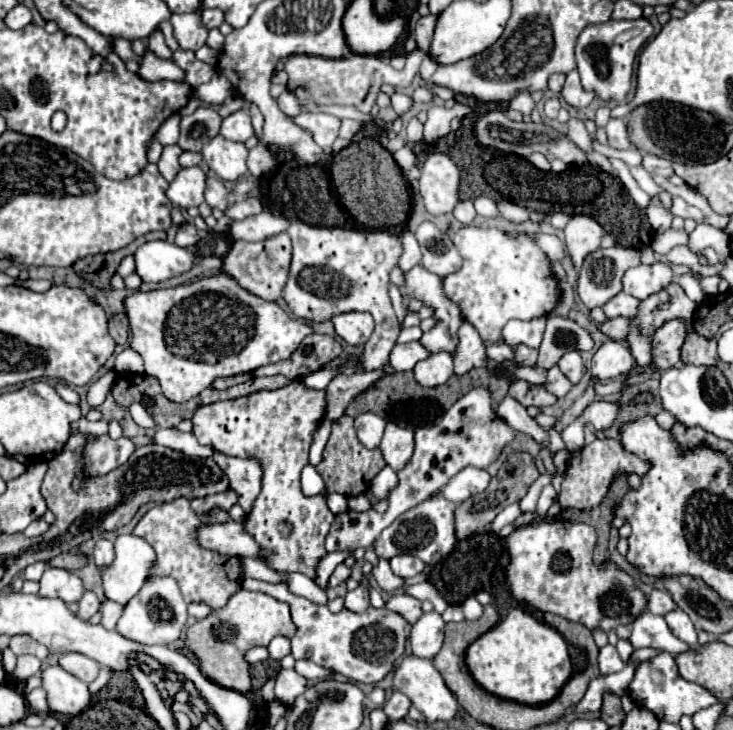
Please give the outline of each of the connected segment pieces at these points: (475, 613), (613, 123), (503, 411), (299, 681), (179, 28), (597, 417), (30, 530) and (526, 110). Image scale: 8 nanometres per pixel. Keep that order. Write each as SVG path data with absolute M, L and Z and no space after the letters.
M468 598L468 602L462 604L462 610L464 610L464 616L468 620L478 620L482 616L482 612L484 612L484 606L476 598Z
M610 118L606 124L606 134L608 134L608 144L618 150L628 150L632 148L628 134L626 134L626 120L624 118Z
M506 396L504 402L498 406L498 414L500 414L500 418L504 418L514 430L532 436L540 446L546 446L546 448L550 446L550 436L546 434L546 430L542 430L542 428L536 424L536 420L528 416L526 408L520 406L514 398Z
M282 668L276 676L276 698L284 704L292 704L304 690L308 688L308 680L300 676L294 668Z
M198 12L172 14L170 22L174 26L174 38L178 40L180 50L198 50L200 46L206 44L208 30L204 26L200 26Z
M594 400L592 404L588 404L588 408L584 410L584 418L586 422L590 422L598 432L608 430L614 420L620 416L622 404L620 402L608 402L608 400Z
M38 518L36 522L32 522L32 524L24 530L24 534L26 534L26 536L40 536L40 534L44 534L48 528L50 528L50 524L48 524L44 518Z
M524 90L524 92L518 92L514 98L512 98L512 102L508 104L508 108L510 110L518 110L520 114L530 114L532 110L534 110L534 100L532 100L532 96Z

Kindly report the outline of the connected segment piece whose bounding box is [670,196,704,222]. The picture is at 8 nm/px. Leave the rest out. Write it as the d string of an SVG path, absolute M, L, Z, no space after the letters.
M672 196L672 206L670 206L670 212L674 216L680 216L680 218L694 218L696 222L702 222L702 212L694 206L690 206L686 200L682 200L680 196Z

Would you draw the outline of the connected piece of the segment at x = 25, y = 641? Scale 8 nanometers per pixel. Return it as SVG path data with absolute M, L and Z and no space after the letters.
M12 636L12 640L10 640L10 650L12 650L16 656L20 656L20 654L32 654L32 656L36 656L36 658L40 658L40 660L44 660L44 658L50 654L44 644L36 642L34 638L28 638L28 636Z

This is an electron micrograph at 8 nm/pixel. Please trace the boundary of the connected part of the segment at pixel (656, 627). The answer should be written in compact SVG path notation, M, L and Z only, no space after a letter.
M644 612L634 624L632 624L632 634L630 642L634 650L638 648L654 648L654 650L666 650L672 656L686 652L688 644L680 642L664 622L664 616Z

